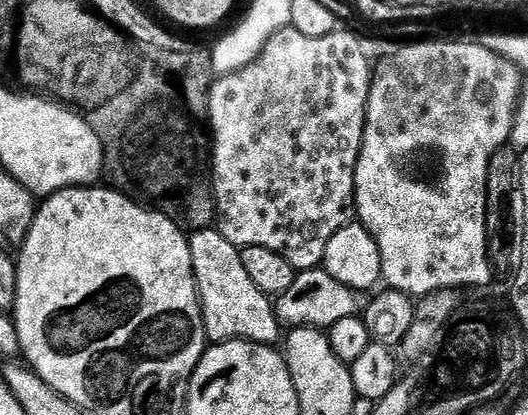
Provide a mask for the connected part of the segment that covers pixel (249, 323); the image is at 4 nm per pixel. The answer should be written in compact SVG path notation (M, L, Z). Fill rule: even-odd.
M218 229L196 230L187 239L193 256L193 276L199 293L201 312L205 320L208 343L232 342L244 338L270 346L278 343L281 323L275 314L272 299L245 272L241 264L240 247L235 246Z

